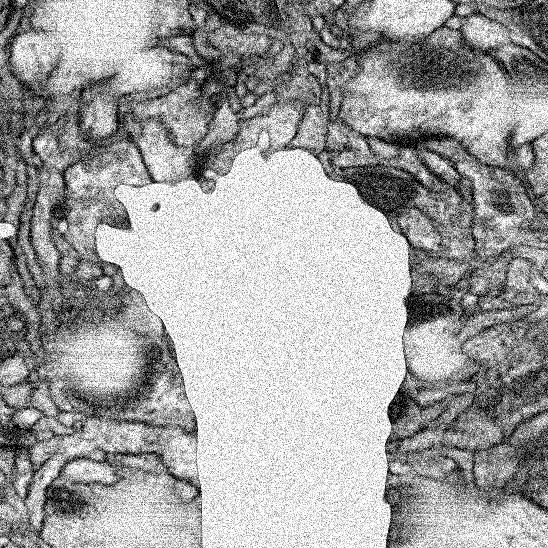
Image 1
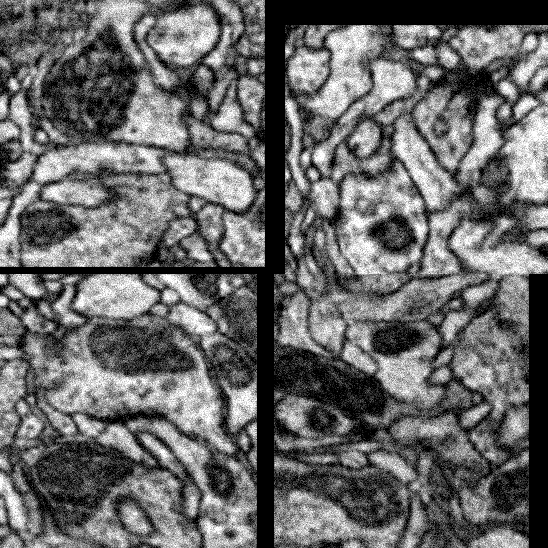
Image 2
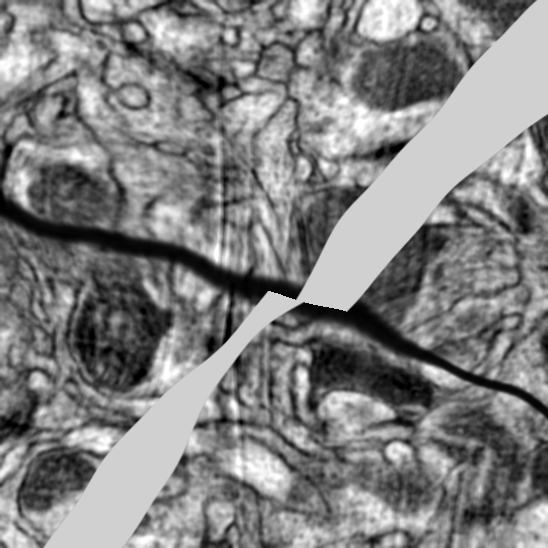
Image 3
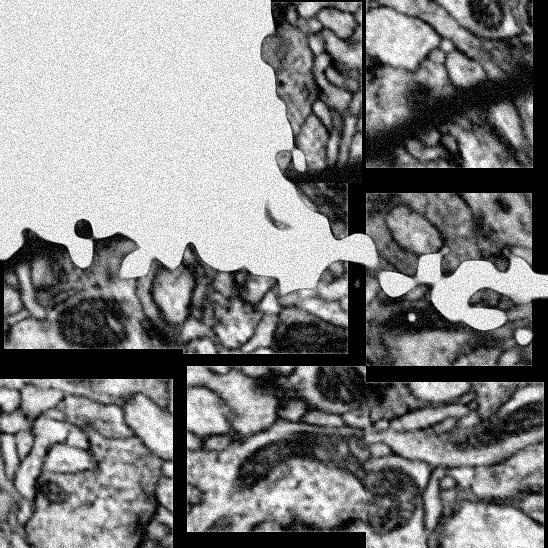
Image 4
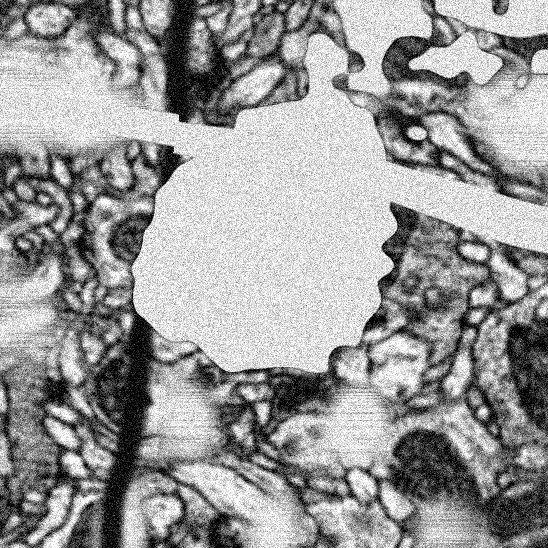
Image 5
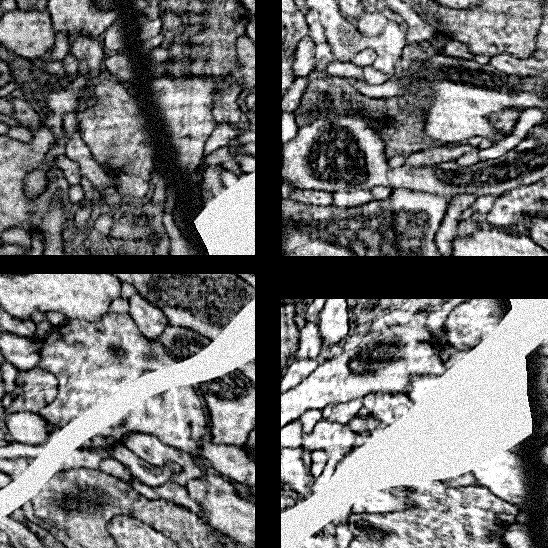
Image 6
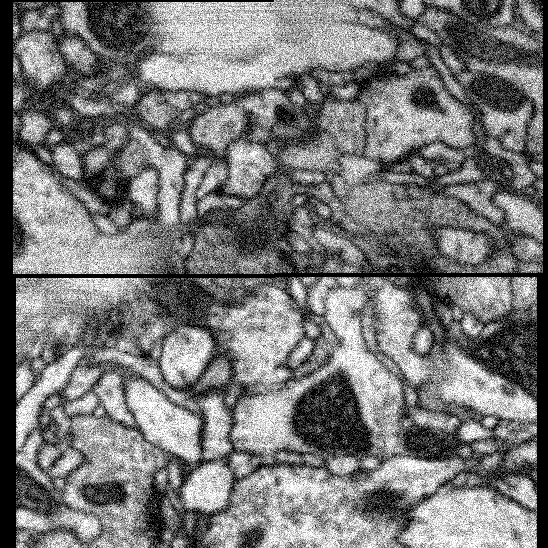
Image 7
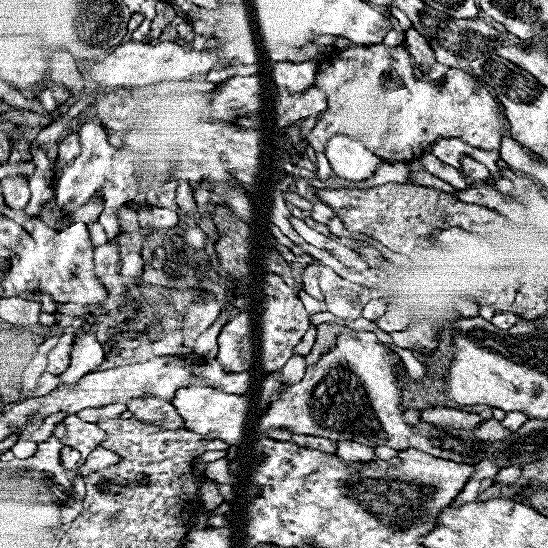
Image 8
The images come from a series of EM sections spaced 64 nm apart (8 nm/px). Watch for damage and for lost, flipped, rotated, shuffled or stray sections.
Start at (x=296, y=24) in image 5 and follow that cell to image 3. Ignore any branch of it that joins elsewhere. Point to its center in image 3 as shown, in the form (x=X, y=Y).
(x=310, y=56)

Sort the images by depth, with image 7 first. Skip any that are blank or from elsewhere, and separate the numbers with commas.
7, 8, 6, 4, 1, 2, 3, 5

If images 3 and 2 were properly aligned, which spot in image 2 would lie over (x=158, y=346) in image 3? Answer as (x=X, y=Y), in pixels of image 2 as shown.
(x=136, y=93)

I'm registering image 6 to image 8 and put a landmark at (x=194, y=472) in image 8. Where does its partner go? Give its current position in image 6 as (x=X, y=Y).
(x=491, y=535)

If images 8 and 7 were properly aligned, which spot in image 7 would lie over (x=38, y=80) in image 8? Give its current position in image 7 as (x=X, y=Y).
(x=59, y=72)

